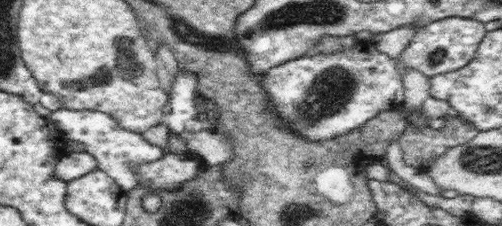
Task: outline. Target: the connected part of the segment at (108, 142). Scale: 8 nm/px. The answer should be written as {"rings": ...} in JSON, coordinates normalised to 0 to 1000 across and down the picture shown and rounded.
{"rings":[[[118,487],[118,496],[106,496],[98,522],[110,549],[110,566],[122,575],[129,619],[141,611],[141,619],[153,619],[153,628],[169,628],[173,673],[193,708],[197,743],[205,761],[213,761],[217,788],[225,788],[225,805],[245,850],[261,850],[265,832],[273,832],[273,796],[269,796],[269,735],[273,726],[321,708],[321,699],[333,690],[317,646],[305,646],[301,628],[293,628],[285,611],[285,593],[245,575],[221,513],[213,513],[205,496],[177,496],[177,487],[169,487],[169,496],[137,496],[137,487]]]}

